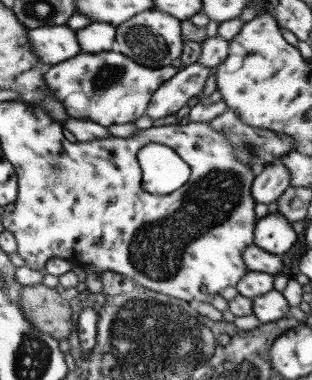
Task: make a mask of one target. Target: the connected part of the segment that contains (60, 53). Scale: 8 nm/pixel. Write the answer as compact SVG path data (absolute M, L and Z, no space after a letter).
M66 24L27 29L27 45L39 63L49 66L80 53L75 31Z

